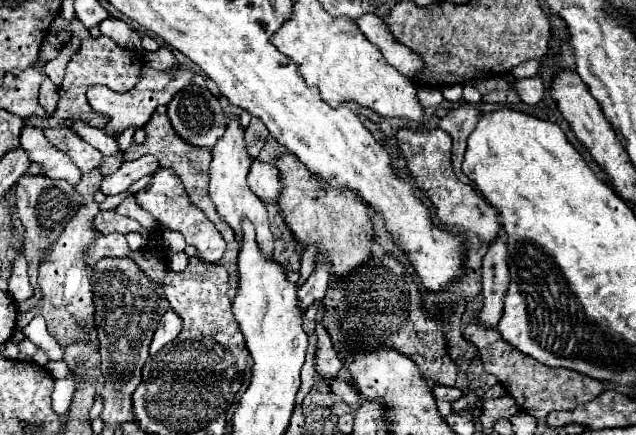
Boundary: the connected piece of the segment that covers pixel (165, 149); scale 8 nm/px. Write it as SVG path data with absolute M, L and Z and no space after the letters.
M156 107L156 111L152 113L150 121L144 125L144 131L146 131L146 141L142 145L136 145L132 143L128 151L128 155L154 155L160 163L160 167L168 167L168 169L174 169L174 173L182 179L182 185L190 197L190 201L202 209L206 213L206 217L216 225L216 229L222 233L224 241L226 243L236 243L236 235L232 231L232 227L220 219L220 215L216 213L216 207L208 195L208 163L210 163L210 149L208 147L196 147L196 145L190 145L188 141L184 141L172 127L170 119L168 119L168 113L166 113L166 107Z

